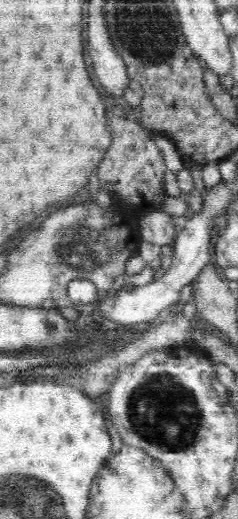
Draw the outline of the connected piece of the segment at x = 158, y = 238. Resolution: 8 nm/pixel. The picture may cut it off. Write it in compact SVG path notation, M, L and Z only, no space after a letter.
M161 210L146 213L138 224L141 240L160 247L170 244L174 240L172 217Z

